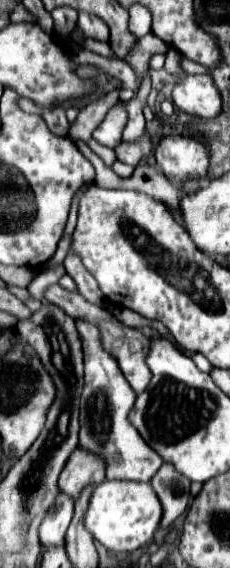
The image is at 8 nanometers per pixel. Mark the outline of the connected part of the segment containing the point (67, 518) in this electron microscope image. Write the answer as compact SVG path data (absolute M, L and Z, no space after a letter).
M59 494L57 508L53 508L53 512L49 512L49 516L45 516L41 524L41 544L45 548L65 546L65 532L71 524L71 518L73 518L73 500L69 500L69 496Z

